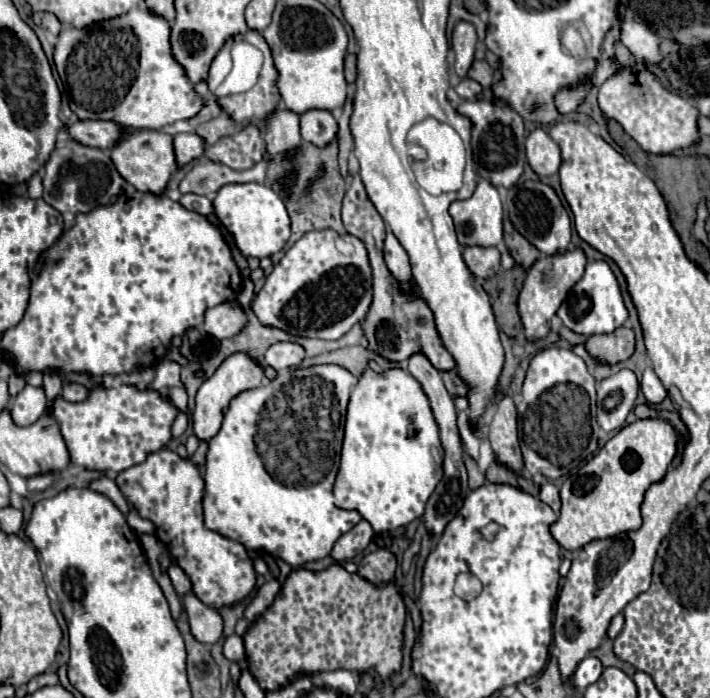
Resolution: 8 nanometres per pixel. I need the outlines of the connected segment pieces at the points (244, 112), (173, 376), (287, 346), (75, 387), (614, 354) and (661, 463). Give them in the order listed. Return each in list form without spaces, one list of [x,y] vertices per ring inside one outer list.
[[[247,30],[245,34],[241,34],[237,38],[257,46],[263,52],[263,56],[265,56],[263,78],[259,78],[259,82],[249,92],[223,98],[221,108],[237,124],[247,124],[251,120],[263,122],[263,120],[267,120],[267,116],[271,116],[271,112],[275,112],[275,108],[279,108],[279,102],[281,102],[281,96],[277,90],[277,72],[273,66],[273,58],[271,58],[267,42],[263,40],[263,36],[257,30]]]
[[[165,360],[159,364],[159,374],[155,376],[155,380],[151,384],[147,384],[145,388],[155,388],[155,390],[165,390],[171,386],[181,386],[181,378],[179,378],[179,370],[181,366],[177,362]]]
[[[279,342],[279,344],[273,344],[263,360],[265,364],[273,366],[275,370],[281,370],[281,368],[291,368],[291,366],[299,366],[305,358],[305,350],[303,346],[299,344],[293,344],[293,342]]]
[[[65,384],[61,396],[67,402],[79,402],[79,400],[87,400],[87,392],[89,392],[87,386],[81,386],[81,384]]]
[[[621,326],[611,334],[589,336],[587,342],[585,342],[585,350],[599,364],[611,366],[611,364],[627,360],[633,354],[633,350],[635,350],[635,334],[633,334],[631,328]]]
[[[663,418],[635,420],[621,428],[585,466],[573,470],[561,486],[561,514],[551,534],[561,548],[575,552],[591,540],[611,538],[641,526],[641,502],[651,484],[661,482],[677,454],[679,434]]]

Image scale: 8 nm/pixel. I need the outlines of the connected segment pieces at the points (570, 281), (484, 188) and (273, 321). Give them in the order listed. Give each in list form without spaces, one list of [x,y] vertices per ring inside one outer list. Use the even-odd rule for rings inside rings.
[[[579,248],[567,250],[565,254],[555,254],[555,256],[541,256],[529,270],[523,282],[523,290],[519,294],[519,316],[525,328],[525,336],[529,342],[541,340],[549,334],[549,322],[555,316],[557,308],[565,300],[567,292],[573,288],[573,284],[583,276],[585,270],[585,254]]]
[[[477,180],[477,188],[471,198],[451,202],[449,214],[455,222],[457,240],[461,246],[497,246],[503,240],[503,206],[495,186],[485,180]]]
[[[313,230],[313,232],[307,232],[301,240],[297,240],[285,252],[281,262],[273,266],[273,272],[267,276],[265,286],[255,296],[253,312],[265,326],[275,326],[295,336],[337,340],[351,326],[355,326],[367,316],[371,300],[373,300],[373,276],[371,276],[365,244],[359,238],[349,234],[339,236],[333,230]],[[339,244],[351,244],[351,250],[345,252],[339,248]]]

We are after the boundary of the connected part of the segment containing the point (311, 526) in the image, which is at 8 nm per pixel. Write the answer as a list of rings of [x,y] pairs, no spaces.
[[[335,364],[305,368],[301,408],[305,412],[305,426],[315,428],[301,432],[295,456],[283,458],[279,472],[281,482],[275,474],[267,472],[253,440],[267,398],[283,388],[279,380],[281,378],[233,398],[221,430],[209,440],[203,498],[205,526],[229,540],[241,542],[249,550],[259,548],[291,566],[301,566],[329,556],[337,538],[361,520],[359,512],[339,510],[333,504],[333,480],[339,470],[345,410],[357,378]]]

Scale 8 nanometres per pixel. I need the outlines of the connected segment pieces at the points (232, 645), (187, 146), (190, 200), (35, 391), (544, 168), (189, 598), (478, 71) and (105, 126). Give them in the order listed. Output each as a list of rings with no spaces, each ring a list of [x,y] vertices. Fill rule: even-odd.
[[[233,634],[225,640],[223,644],[223,656],[231,662],[243,662],[245,660],[245,646],[243,646],[243,638]]]
[[[177,134],[175,136],[175,156],[179,166],[187,166],[191,160],[199,158],[205,152],[205,140],[199,134]]]
[[[183,194],[179,204],[187,210],[193,210],[193,212],[199,212],[203,216],[209,216],[213,212],[213,204],[209,198],[205,196],[195,196],[195,194]]]
[[[25,386],[13,400],[11,400],[11,418],[17,426],[29,426],[33,424],[47,408],[45,392],[43,388]]]
[[[535,128],[527,140],[527,162],[531,170],[539,176],[557,174],[561,166],[561,152],[559,146],[551,140],[551,136],[543,128]]]
[[[193,592],[183,596],[183,606],[187,612],[187,620],[193,636],[203,644],[213,644],[223,634],[223,618],[215,608],[205,606]]]
[[[475,60],[469,68],[469,78],[481,80],[481,86],[491,86],[493,82],[493,68],[487,64],[487,60]]]
[[[79,120],[69,126],[71,138],[77,140],[79,144],[91,146],[91,148],[113,148],[121,136],[123,130],[119,124],[111,120]]]

